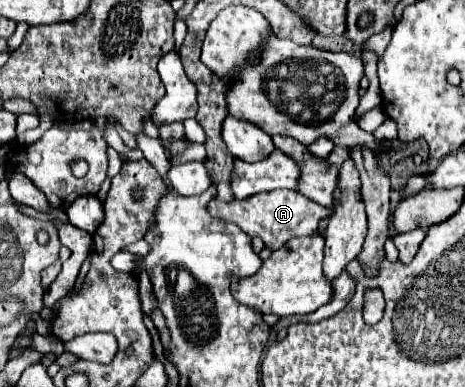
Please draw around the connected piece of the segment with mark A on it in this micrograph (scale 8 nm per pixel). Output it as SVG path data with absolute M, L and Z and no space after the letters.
M274 190L274 192L262 192L248 196L244 200L232 200L232 202L218 202L212 200L208 204L208 210L212 216L222 218L224 222L232 222L238 228L242 228L248 236L260 236L264 244L272 250L280 248L286 240L292 236L310 236L318 232L318 220L324 216L330 216L332 210L324 208L316 202L310 202L306 196L302 196L296 190Z

